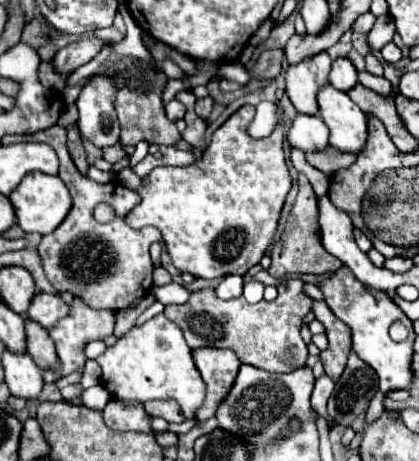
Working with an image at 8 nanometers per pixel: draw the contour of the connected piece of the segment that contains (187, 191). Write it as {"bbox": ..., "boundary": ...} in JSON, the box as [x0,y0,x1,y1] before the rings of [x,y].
{"bbox":[118,106,292,280],"boundary":[[[242,106],[238,112],[234,112],[214,132],[212,142],[202,154],[202,160],[186,168],[172,168],[172,166],[154,168],[148,174],[146,184],[142,184],[140,176],[136,176],[130,168],[118,172],[120,184],[132,188],[142,198],[142,202],[126,216],[126,222],[132,228],[144,228],[144,226],[158,228],[172,264],[180,272],[188,272],[194,278],[212,280],[212,278],[224,278],[228,274],[244,276],[252,266],[260,264],[260,258],[266,254],[266,248],[276,232],[284,198],[292,186],[292,178],[286,168],[284,148],[282,148],[284,142],[282,116],[278,128],[268,138],[262,140],[254,140],[246,134],[246,126],[252,122],[252,118],[254,118],[254,106]]]}

